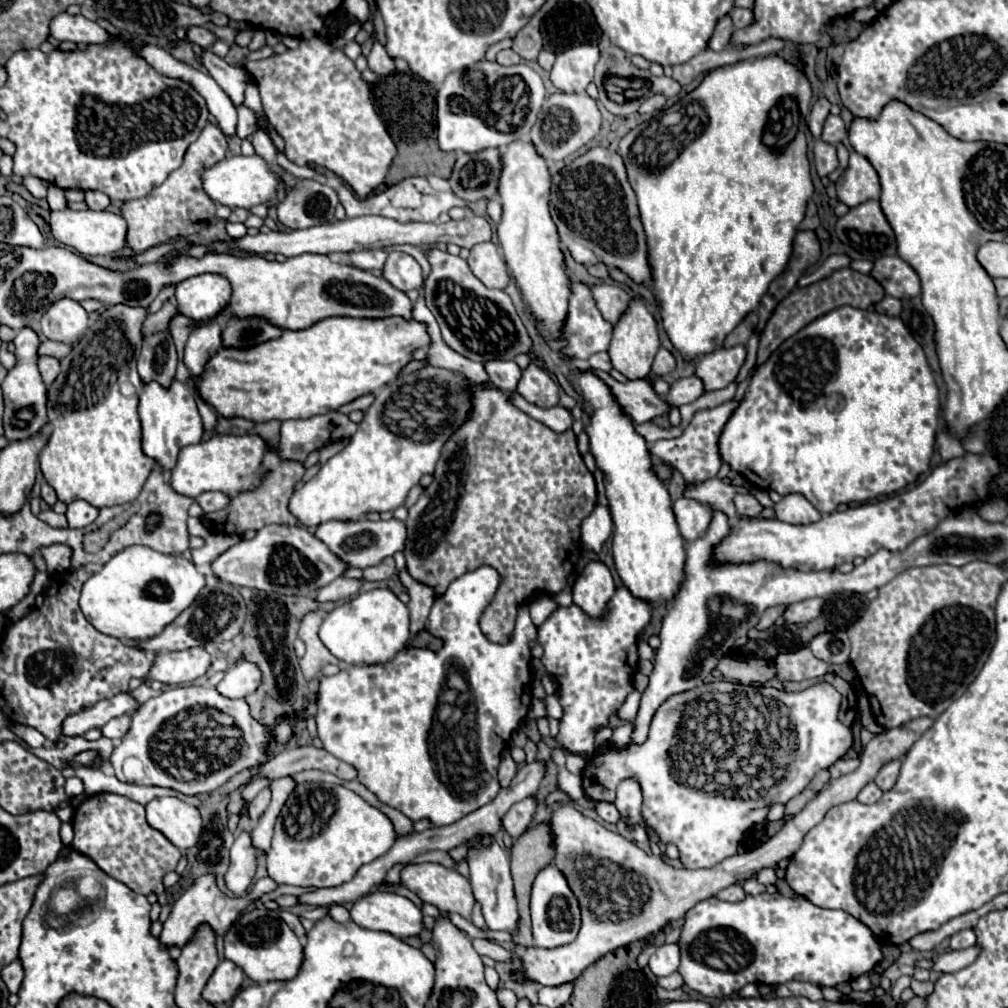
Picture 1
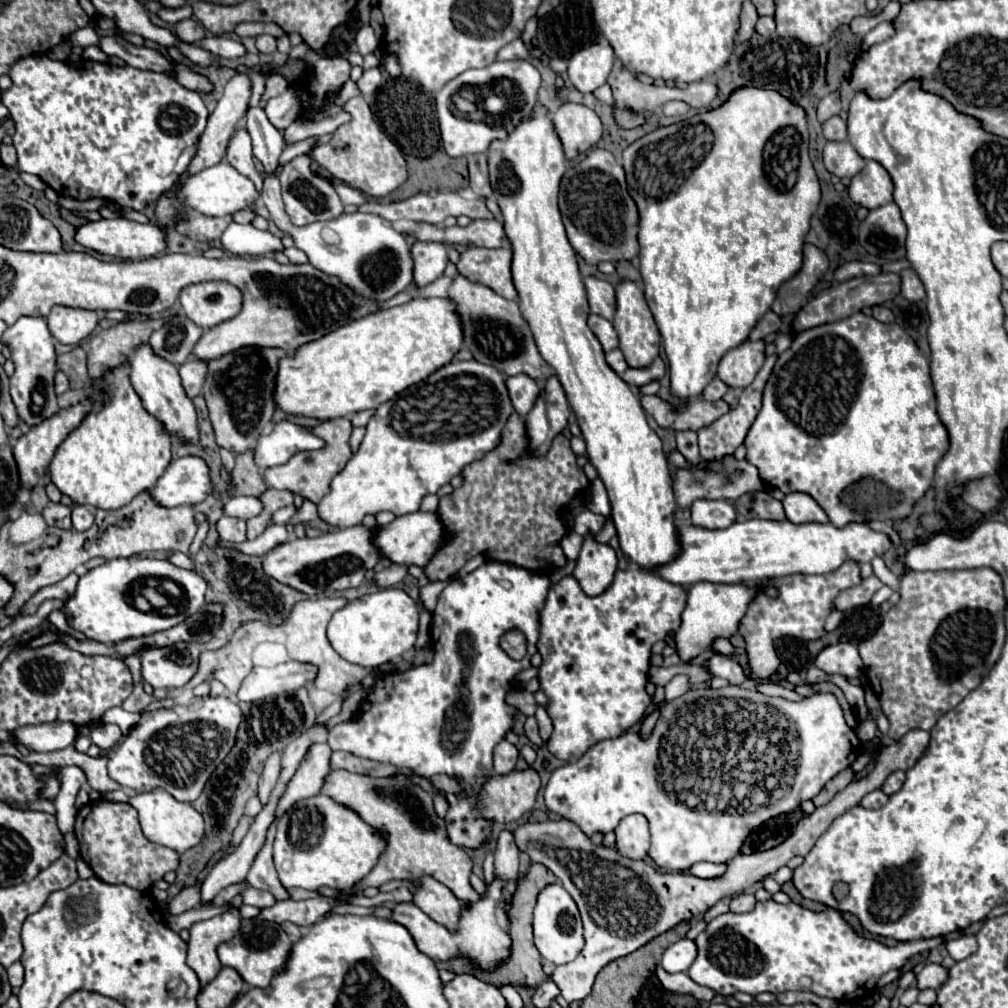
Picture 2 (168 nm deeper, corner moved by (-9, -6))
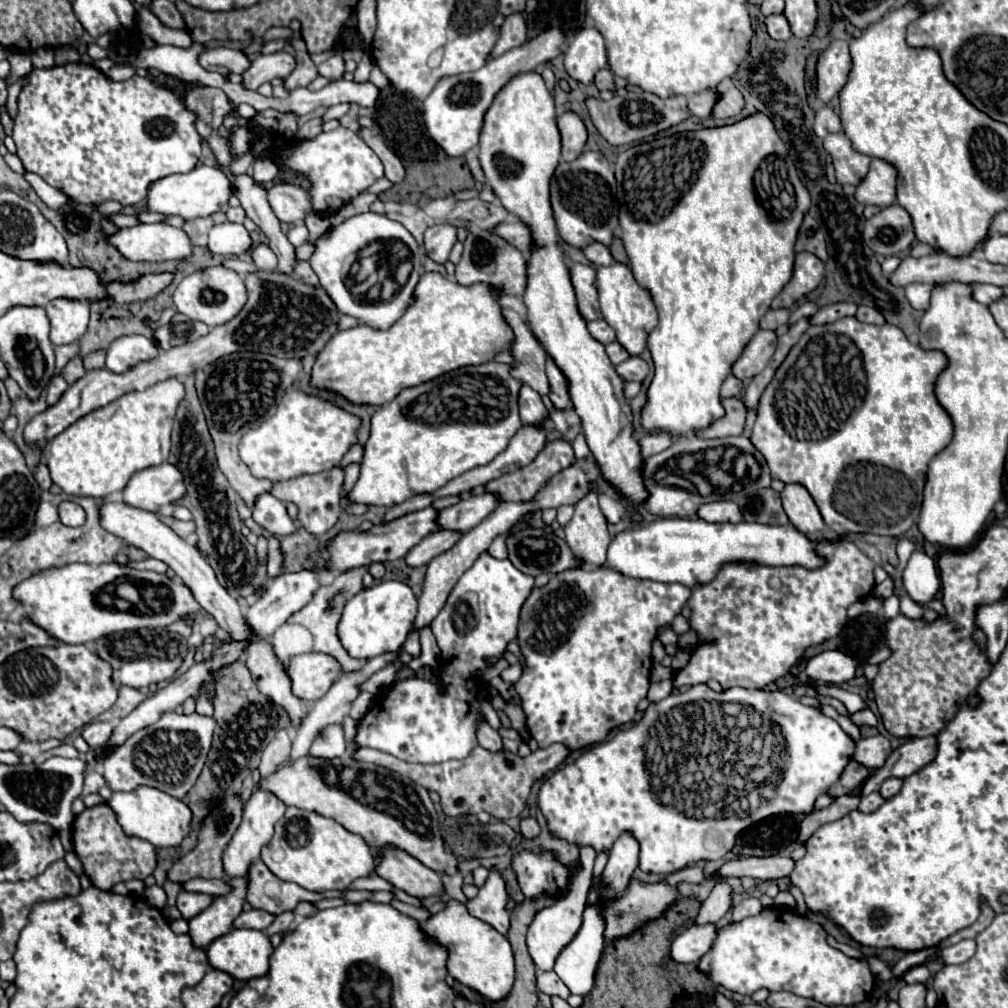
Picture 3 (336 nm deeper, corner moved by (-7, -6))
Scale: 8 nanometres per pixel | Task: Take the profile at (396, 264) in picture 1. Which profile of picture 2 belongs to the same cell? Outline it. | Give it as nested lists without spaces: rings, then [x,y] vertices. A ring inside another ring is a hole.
[[[415,242],[411,246],[415,260],[413,278],[417,286],[425,286],[437,280],[447,266],[447,244],[441,242]]]

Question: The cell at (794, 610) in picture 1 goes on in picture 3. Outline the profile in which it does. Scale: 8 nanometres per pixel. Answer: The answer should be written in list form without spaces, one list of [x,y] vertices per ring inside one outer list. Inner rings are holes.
[[[887,578],[885,582],[881,582],[881,584],[877,584],[873,590],[871,590],[871,596],[881,596],[881,598],[889,598],[889,596],[893,596],[893,580],[891,578]]]

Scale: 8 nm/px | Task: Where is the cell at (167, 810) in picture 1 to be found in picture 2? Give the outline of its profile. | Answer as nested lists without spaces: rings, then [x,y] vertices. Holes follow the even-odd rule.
[[[161,788],[149,790],[149,792],[139,792],[139,794],[131,796],[127,800],[127,804],[131,804],[137,810],[139,824],[141,824],[141,830],[143,830],[145,838],[155,842],[155,844],[167,846],[167,848],[181,854],[181,852],[193,848],[195,844],[199,844],[201,838],[203,838],[203,818],[201,818],[201,814],[197,810],[193,810],[191,804],[175,800],[169,792],[165,792]]]

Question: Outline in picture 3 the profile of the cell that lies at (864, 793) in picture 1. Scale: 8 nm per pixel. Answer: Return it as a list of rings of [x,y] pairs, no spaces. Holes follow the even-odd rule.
[[[871,792],[869,796],[863,796],[863,798],[861,798],[859,810],[861,810],[861,812],[873,812],[873,810],[877,810],[883,802],[885,802],[885,798],[883,798],[879,792]]]

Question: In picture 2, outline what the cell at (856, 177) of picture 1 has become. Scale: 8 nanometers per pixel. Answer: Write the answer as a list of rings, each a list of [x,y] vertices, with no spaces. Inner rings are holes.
[[[867,160],[865,168],[853,176],[849,196],[855,204],[869,210],[889,204],[893,200],[893,182],[889,172],[879,162]]]

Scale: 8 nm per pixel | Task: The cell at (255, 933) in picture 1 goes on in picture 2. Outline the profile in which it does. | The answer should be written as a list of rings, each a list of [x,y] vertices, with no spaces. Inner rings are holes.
[[[243,920],[241,930],[229,942],[223,942],[217,948],[217,956],[219,956],[223,966],[229,966],[229,968],[237,970],[247,984],[257,986],[257,988],[265,988],[265,986],[269,986],[273,974],[277,974],[285,966],[285,960],[289,956],[291,946],[293,946],[293,942],[281,930],[279,924]]]

